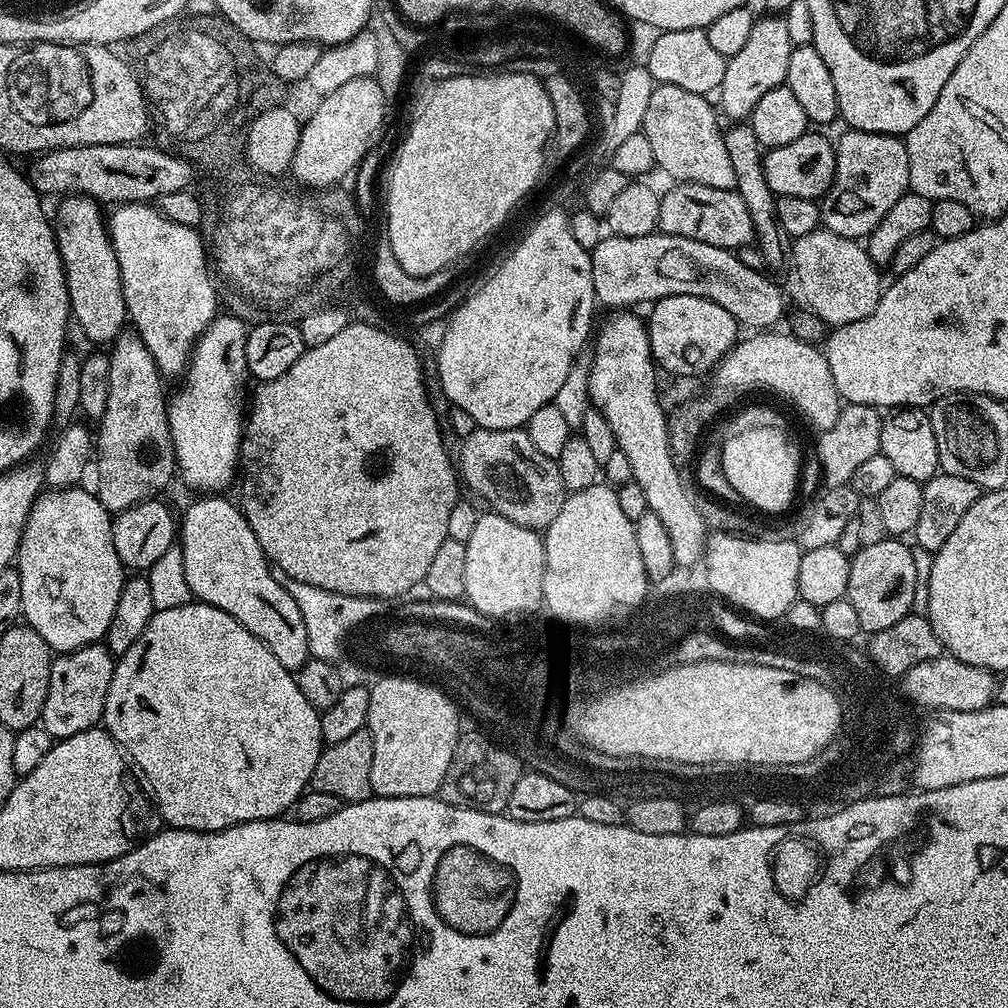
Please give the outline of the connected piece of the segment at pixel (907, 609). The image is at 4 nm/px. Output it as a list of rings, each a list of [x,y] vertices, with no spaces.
[[[886,538],[882,542],[874,542],[874,546],[864,546],[851,557],[850,582],[846,598],[850,606],[858,614],[858,622],[865,633],[871,634],[878,630],[886,630],[886,626],[894,626],[894,622],[902,622],[912,611],[912,603],[916,600],[916,556],[917,553],[904,545],[900,538]]]

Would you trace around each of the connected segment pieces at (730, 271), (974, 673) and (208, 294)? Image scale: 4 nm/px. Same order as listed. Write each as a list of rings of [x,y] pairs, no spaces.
[[[659,230],[648,236],[626,238],[625,236],[605,235],[598,246],[590,249],[592,254],[592,273],[597,301],[608,310],[628,310],[632,304],[651,305],[664,296],[697,296],[718,302],[735,318],[737,325],[744,324],[748,330],[772,330],[784,316],[784,292],[768,277],[758,270],[750,270],[735,251],[718,246],[706,246],[706,242],[694,242],[694,238],[671,236]]]
[[[947,654],[930,658],[930,662],[918,662],[918,666],[910,666],[902,678],[904,692],[914,703],[945,712],[969,712],[988,707],[995,701],[997,683],[997,677],[988,669],[970,666]]]
[[[148,202],[121,204],[113,207],[111,212],[106,220],[108,225],[108,237],[112,240],[114,254],[118,258],[118,270],[122,274],[122,294],[124,295],[124,304],[128,307],[128,320],[130,321],[131,327],[140,335],[142,342],[150,350],[150,354],[158,366],[161,377],[169,378],[168,376],[176,376],[179,372],[181,375],[188,367],[188,361],[192,358],[192,350],[196,347],[200,335],[212,325],[213,320],[215,320],[218,315],[217,288],[213,281],[213,273],[210,271],[210,260],[206,255],[205,241],[204,244],[200,241],[199,231],[197,231],[196,228],[187,228],[178,222],[174,222],[170,218],[166,218],[160,212],[159,207],[153,206]]]

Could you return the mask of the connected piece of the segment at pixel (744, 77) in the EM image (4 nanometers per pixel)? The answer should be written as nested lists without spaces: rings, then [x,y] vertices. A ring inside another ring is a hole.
[[[761,15],[754,22],[754,30],[750,30],[750,42],[743,44],[738,54],[728,57],[726,78],[722,78],[718,89],[719,111],[725,117],[728,115],[729,121],[732,122],[747,121],[752,115],[754,106],[758,106],[759,100],[770,90],[781,87],[786,78],[786,69],[794,47],[790,42],[790,33],[786,30],[783,15],[764,15],[768,16]]]

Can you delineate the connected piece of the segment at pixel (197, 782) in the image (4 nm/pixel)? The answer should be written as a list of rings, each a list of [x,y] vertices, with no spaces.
[[[199,602],[174,606],[174,610],[153,612],[150,622],[146,622],[146,630],[138,634],[134,646],[130,646],[130,650],[126,650],[126,654],[116,660],[116,669],[110,678],[110,690],[106,690],[102,724],[108,735],[126,753],[127,759],[140,767],[139,775],[148,779],[147,787],[159,819],[165,820],[163,823],[167,827],[188,828],[192,832],[221,832],[223,828],[232,828],[235,824],[283,817],[287,813],[284,811],[287,808],[289,811],[311,785],[314,766],[318,766],[318,758],[325,747],[320,729],[320,712],[310,706],[310,702],[306,702],[302,690],[298,690],[295,675],[286,666],[282,666],[282,662],[278,662],[278,658],[274,658],[268,647],[254,638],[246,626],[234,622],[230,614]]]

